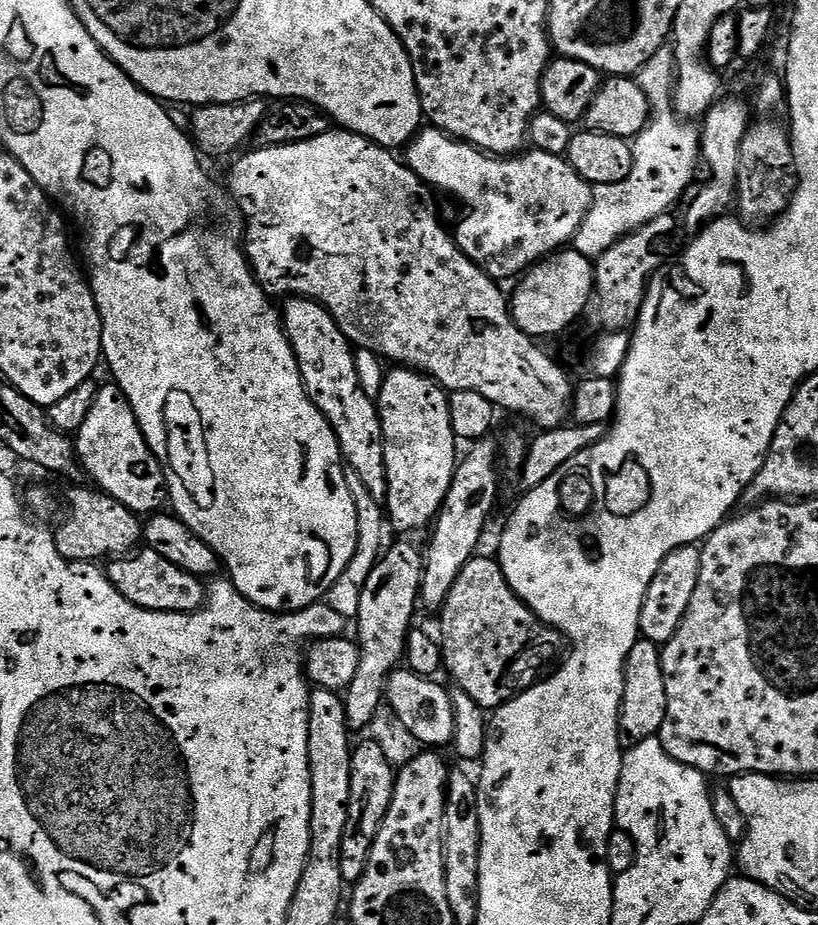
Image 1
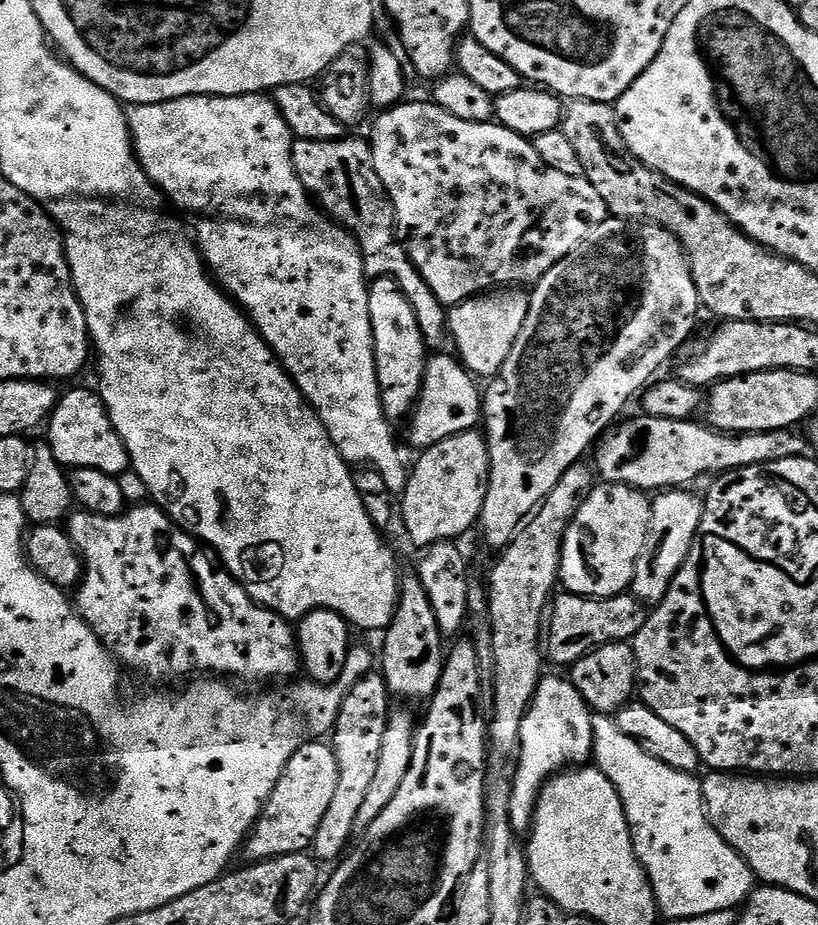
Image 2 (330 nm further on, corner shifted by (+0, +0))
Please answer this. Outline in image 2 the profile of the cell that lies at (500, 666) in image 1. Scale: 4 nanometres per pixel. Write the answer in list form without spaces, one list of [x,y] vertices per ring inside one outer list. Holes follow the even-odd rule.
[[[564,590],[553,595],[550,611],[546,616],[546,656],[556,664],[571,666],[581,660],[587,652],[601,648],[604,644],[618,644],[631,641],[633,636],[646,626],[649,605],[643,604],[637,596],[575,596]]]

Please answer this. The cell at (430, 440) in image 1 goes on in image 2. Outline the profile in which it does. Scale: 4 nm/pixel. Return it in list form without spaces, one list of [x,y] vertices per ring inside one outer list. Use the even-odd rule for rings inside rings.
[[[383,274],[377,275],[368,289],[368,301],[382,410],[389,422],[397,422],[403,416],[404,419],[411,417],[416,401],[420,399],[430,352],[424,343],[424,335],[418,326],[412,302],[404,295],[396,280]]]

